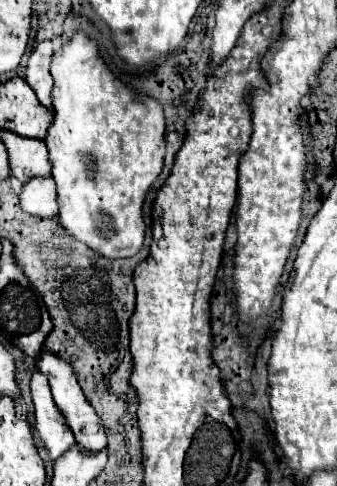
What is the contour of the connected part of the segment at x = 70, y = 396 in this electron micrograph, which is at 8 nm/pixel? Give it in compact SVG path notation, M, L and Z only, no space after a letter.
M43 348L43 350L41 350L41 356L39 356L39 360L37 360L37 368L49 378L51 392L53 392L53 400L55 400L57 408L65 414L65 418L67 418L67 422L69 422L69 428L71 428L75 440L77 440L83 448L87 448L87 450L91 450L91 452L103 450L103 448L107 446L107 438L105 438L103 424L101 424L97 412L93 410L93 406L87 402L87 398L85 398L85 394L83 394L83 390L81 390L81 386L79 386L79 382L77 382L77 376L75 376L73 366L71 366L69 362L63 362L61 358L57 358L55 354L51 354L51 352L47 352L47 350Z

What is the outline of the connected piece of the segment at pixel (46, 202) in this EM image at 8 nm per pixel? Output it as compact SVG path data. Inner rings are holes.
M51 176L31 178L23 184L21 192L21 208L39 218L53 218L57 214L57 194L55 180Z

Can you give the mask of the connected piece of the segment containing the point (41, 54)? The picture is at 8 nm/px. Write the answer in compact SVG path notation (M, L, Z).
M41 42L29 56L27 70L25 70L25 82L33 88L33 92L37 94L37 100L47 110L51 110L51 86L53 86L53 78L49 74L51 54L53 54L53 44Z

